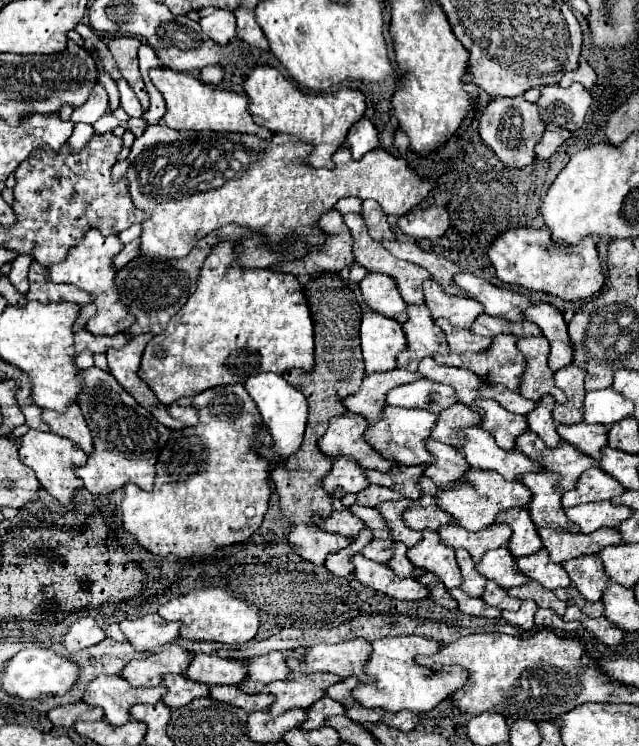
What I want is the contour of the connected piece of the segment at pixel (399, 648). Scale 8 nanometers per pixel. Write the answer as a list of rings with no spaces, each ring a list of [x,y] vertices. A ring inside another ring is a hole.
[[[394,636],[372,642],[372,654],[366,664],[366,674],[376,678],[376,684],[360,684],[352,694],[364,708],[384,708],[388,712],[428,712],[442,700],[450,698],[468,680],[468,670],[462,666],[446,666],[442,670],[430,670],[416,662],[416,656],[430,656],[438,652],[442,644],[424,636]]]

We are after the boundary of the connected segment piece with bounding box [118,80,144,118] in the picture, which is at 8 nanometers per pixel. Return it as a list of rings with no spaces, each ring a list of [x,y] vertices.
[[[120,80],[120,82],[118,82],[118,90],[120,90],[120,96],[122,96],[122,108],[124,108],[124,112],[126,112],[128,116],[140,118],[140,116],[144,114],[144,110],[142,110],[142,106],[140,106],[136,94],[134,94],[132,88],[128,86],[128,82]]]

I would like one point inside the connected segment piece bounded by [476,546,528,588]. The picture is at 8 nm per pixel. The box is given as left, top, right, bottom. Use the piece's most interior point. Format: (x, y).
(499, 565)

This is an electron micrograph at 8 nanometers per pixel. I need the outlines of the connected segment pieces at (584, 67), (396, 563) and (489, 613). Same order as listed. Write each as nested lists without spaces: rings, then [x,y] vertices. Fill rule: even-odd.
[[[582,58],[580,66],[572,72],[566,72],[560,80],[560,86],[570,86],[572,82],[580,82],[586,90],[590,90],[596,84],[596,72],[592,70],[592,66]]]
[[[396,544],[394,546],[394,558],[388,562],[388,566],[402,578],[406,578],[406,576],[414,578],[414,576],[418,576],[418,568],[408,560],[406,552],[408,552],[408,548],[404,544]]]
[[[460,588],[450,590],[450,596],[458,602],[458,608],[460,608],[464,614],[484,616],[484,618],[498,618],[498,616],[500,616],[500,610],[498,610],[498,608],[488,606],[482,598],[474,598],[474,596],[464,594]]]

